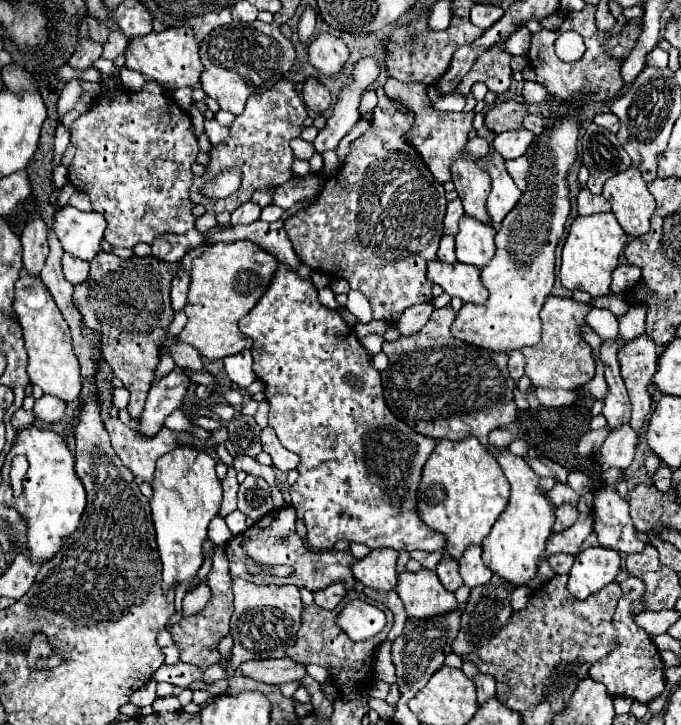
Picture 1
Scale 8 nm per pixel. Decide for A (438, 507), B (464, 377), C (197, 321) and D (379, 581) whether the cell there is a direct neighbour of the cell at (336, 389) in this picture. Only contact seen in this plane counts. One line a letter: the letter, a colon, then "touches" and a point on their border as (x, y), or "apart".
A: touches (417, 501)
B: touches (397, 416)
C: touches (252, 308)
D: touches (386, 546)

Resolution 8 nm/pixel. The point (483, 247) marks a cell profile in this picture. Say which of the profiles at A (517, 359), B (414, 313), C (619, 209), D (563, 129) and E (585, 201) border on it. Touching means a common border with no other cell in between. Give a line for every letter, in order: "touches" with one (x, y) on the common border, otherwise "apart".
A: apart
B: apart
C: apart
D: touches (494, 250)
E: apart

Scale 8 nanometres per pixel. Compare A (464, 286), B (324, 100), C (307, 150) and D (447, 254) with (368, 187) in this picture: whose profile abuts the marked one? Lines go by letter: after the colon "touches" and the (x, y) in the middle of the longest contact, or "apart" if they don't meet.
A: touches (426, 271)
B: apart
C: apart
D: touches (438, 246)

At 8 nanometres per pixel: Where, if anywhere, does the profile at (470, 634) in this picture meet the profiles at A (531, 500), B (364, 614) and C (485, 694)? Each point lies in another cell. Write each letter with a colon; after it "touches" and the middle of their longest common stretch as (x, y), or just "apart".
A: touches (504, 579)
B: apart
C: apart

